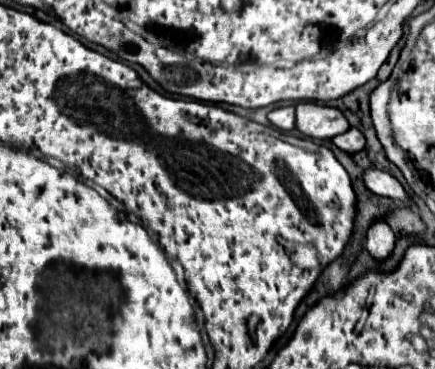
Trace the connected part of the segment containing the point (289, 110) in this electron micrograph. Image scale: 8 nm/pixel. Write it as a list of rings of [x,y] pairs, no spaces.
[[[290,105],[290,107],[272,109],[272,111],[268,113],[268,121],[270,121],[274,127],[282,129],[282,131],[294,129],[294,107]]]

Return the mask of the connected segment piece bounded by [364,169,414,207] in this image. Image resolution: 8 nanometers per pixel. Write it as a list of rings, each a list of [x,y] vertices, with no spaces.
[[[368,169],[368,171],[364,171],[364,183],[366,183],[366,187],[374,195],[402,201],[406,207],[412,207],[414,205],[412,199],[408,197],[408,193],[398,183],[398,179],[392,177],[390,173],[386,173],[386,171],[380,171],[380,169]]]

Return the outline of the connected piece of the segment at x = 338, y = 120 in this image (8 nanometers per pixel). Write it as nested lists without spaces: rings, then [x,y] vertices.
[[[298,103],[296,105],[296,129],[312,139],[332,139],[350,129],[346,117],[326,105]]]

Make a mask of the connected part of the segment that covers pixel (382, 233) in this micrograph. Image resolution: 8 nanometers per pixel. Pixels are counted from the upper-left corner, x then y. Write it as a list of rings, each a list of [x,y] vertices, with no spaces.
[[[376,221],[370,229],[368,229],[368,237],[366,237],[366,249],[370,253],[370,257],[378,263],[386,261],[392,251],[394,251],[394,233],[390,229],[388,223],[384,221]]]

